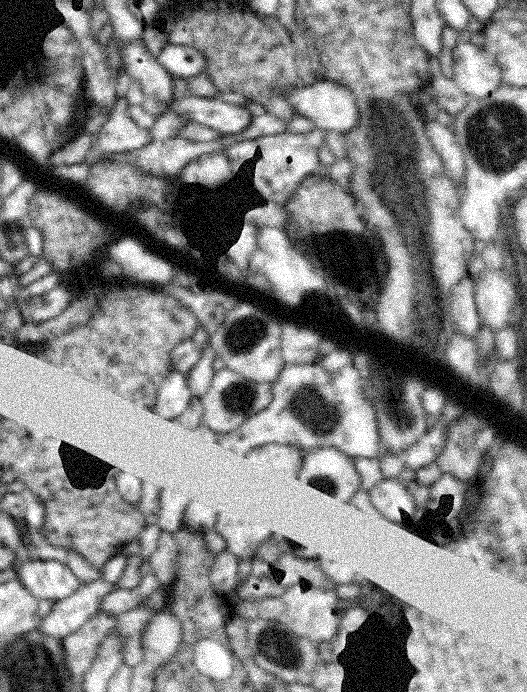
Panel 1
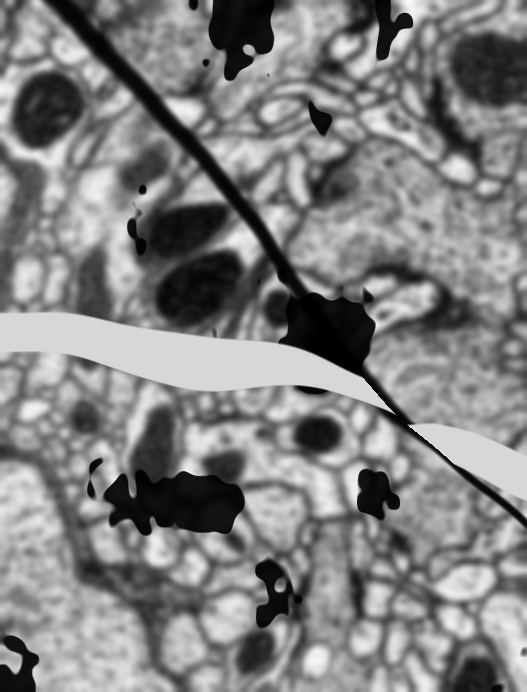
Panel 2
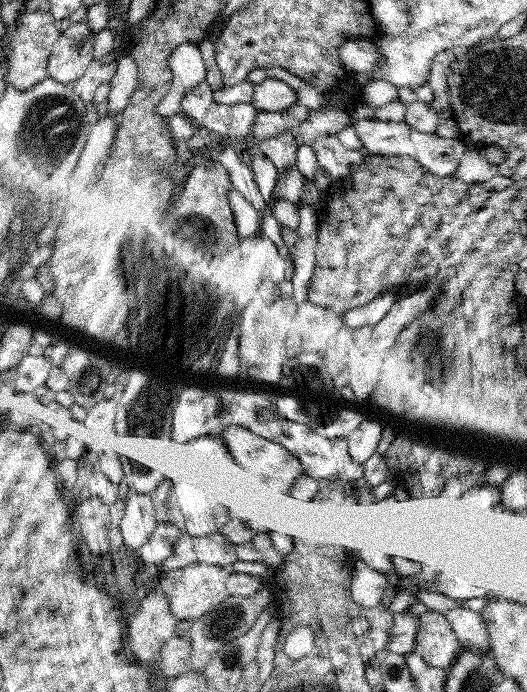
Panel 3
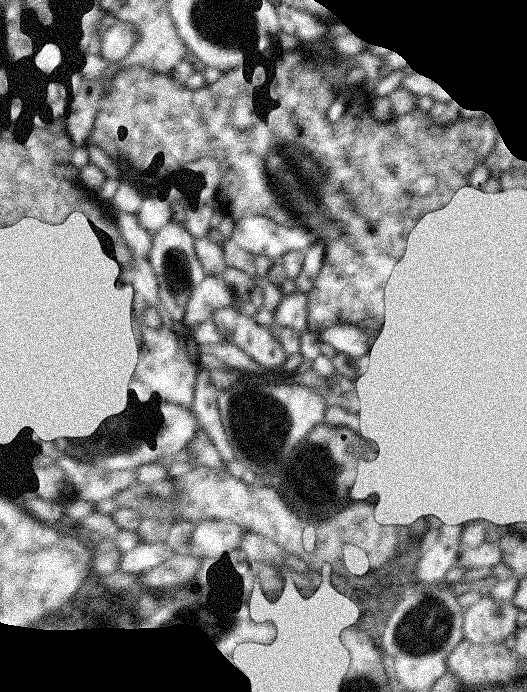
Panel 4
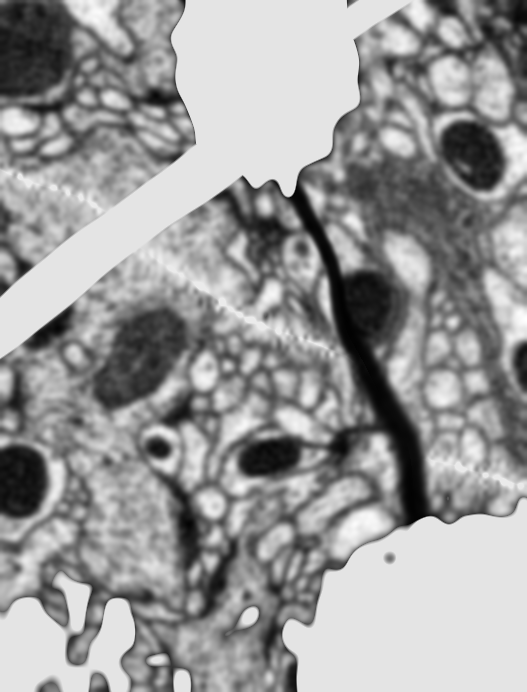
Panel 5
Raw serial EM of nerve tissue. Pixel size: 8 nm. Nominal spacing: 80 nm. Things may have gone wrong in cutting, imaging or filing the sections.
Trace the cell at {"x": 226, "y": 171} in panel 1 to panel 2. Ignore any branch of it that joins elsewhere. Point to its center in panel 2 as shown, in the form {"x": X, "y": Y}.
{"x": 321, "y": 147}

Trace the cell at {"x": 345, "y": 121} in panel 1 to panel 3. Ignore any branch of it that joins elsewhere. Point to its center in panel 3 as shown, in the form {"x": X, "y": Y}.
{"x": 187, "y": 67}

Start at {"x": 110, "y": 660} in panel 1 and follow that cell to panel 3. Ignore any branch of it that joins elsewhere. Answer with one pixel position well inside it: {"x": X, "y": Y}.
{"x": 430, "y": 681}

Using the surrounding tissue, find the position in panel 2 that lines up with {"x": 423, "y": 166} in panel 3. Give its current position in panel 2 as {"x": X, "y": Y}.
{"x": 416, "y": 155}

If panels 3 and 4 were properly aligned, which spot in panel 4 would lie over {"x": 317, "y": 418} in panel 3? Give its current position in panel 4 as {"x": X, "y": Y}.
{"x": 167, "y": 273}

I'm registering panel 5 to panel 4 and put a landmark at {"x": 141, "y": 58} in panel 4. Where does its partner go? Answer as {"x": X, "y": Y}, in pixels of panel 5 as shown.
{"x": 74, "y": 549}

